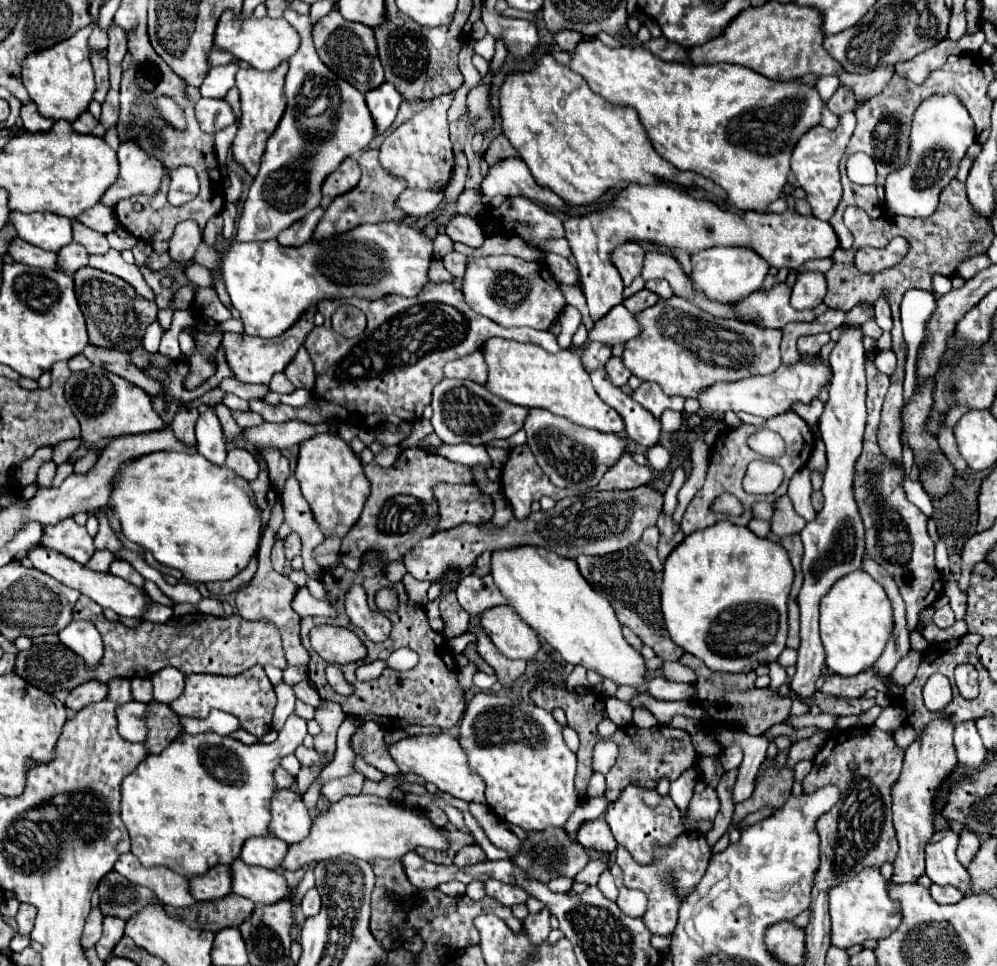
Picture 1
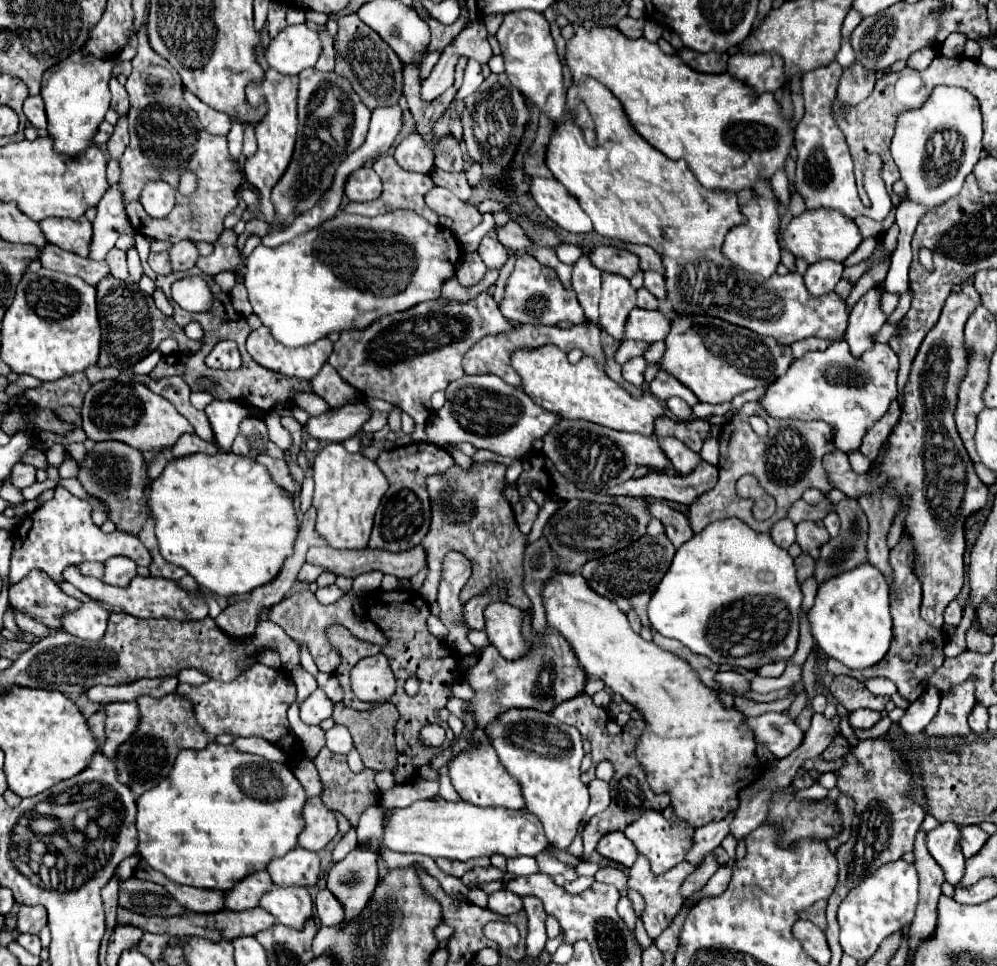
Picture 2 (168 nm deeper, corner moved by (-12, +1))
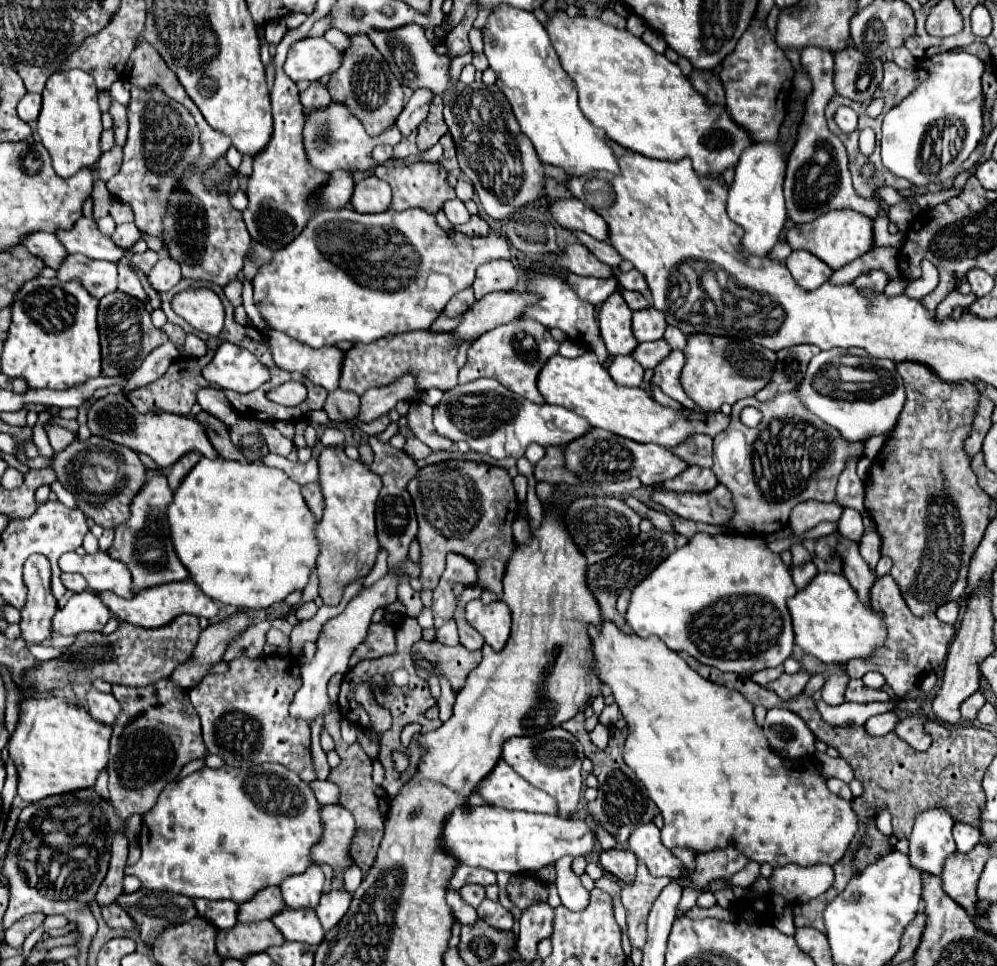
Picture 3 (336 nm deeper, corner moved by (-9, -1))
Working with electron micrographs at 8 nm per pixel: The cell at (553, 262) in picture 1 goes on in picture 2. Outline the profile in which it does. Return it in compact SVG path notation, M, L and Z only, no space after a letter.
M586 254L580 256L578 262L574 264L572 288L574 288L578 302L590 322L598 322L600 284L602 284L602 272L596 266L592 266L592 262L588 260Z

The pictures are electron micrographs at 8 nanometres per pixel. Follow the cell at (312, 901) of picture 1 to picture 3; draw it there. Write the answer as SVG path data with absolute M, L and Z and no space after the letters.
M331 890L321 896L315 912L325 932L329 932L345 916L345 912L349 910L349 904L351 904L351 894L345 890Z

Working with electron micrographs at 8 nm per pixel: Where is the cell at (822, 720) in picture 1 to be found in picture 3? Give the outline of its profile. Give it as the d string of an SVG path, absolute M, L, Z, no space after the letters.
M885 712L885 714L877 714L873 718L869 718L865 722L865 730L871 734L871 736L883 736L887 732L891 732L897 724L897 716L893 712Z

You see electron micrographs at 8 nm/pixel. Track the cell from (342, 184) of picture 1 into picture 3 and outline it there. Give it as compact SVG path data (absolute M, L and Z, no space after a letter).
M367 176L355 184L351 204L357 212L385 212L391 204L391 188L377 176Z

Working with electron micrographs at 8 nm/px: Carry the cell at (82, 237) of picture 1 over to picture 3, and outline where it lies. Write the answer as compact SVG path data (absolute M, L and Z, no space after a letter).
M119 260L115 264L117 264L117 270L119 270L119 278L117 278L119 280L119 290L125 292L125 294L129 294L129 296L137 296L139 300L145 302L147 294L145 294L143 286L141 286L139 278L133 274L133 270L123 260Z

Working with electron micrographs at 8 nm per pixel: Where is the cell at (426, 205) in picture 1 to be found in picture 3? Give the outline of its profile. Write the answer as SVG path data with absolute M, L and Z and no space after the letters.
M457 198L455 200L447 200L443 204L443 212L447 214L451 224L465 224L471 218L471 214L465 208L465 204L461 200L457 200Z

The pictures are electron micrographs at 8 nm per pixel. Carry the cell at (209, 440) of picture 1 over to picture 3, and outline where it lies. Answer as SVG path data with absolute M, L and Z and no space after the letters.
M205 388L197 394L197 402L201 404L201 408L205 412L219 418L227 428L231 428L239 420L239 414L235 412L235 408L229 404L229 400L225 398L225 394L221 390Z

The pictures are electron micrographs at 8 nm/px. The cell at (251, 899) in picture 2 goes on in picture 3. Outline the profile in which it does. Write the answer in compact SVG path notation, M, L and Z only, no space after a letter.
M269 886L259 890L251 900L239 904L237 920L239 922L257 922L275 916L285 908L285 902L281 900L281 892L277 886Z

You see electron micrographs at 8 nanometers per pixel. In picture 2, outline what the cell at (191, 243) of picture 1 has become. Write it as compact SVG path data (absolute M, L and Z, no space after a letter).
M182 240L178 244L172 244L168 254L170 254L172 272L186 272L186 270L190 270L196 264L196 258L198 258L196 244L190 242L190 240Z

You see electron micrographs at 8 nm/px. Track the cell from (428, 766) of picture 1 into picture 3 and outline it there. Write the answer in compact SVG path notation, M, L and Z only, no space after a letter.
M499 760L495 768L481 780L475 790L487 804L507 810L543 812L555 814L555 802L545 792L525 782L505 760Z

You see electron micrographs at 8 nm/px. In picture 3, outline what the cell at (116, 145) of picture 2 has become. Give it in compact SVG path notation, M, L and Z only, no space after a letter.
M113 146L109 152L103 152L99 158L99 178L101 180L109 180L111 176L117 174L117 168L121 166L123 160L123 148L121 146Z

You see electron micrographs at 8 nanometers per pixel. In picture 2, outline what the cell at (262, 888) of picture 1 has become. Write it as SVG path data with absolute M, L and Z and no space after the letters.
M274 886L268 894L262 896L260 906L270 912L280 924L290 926L294 930L302 930L312 914L312 898L306 888L290 886L288 890Z

